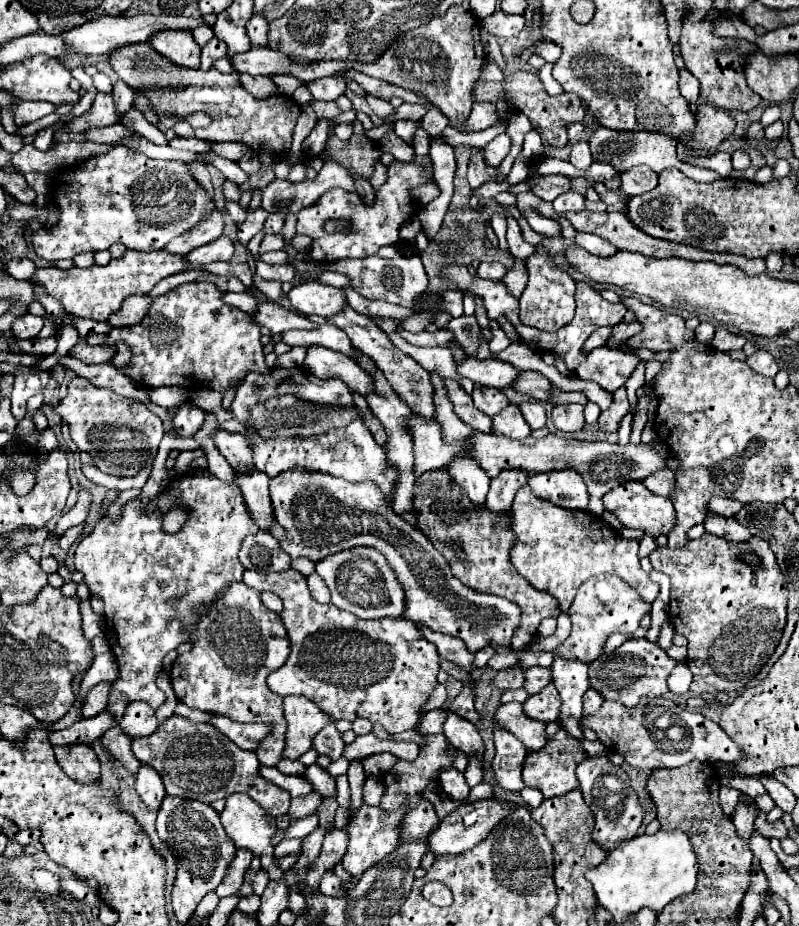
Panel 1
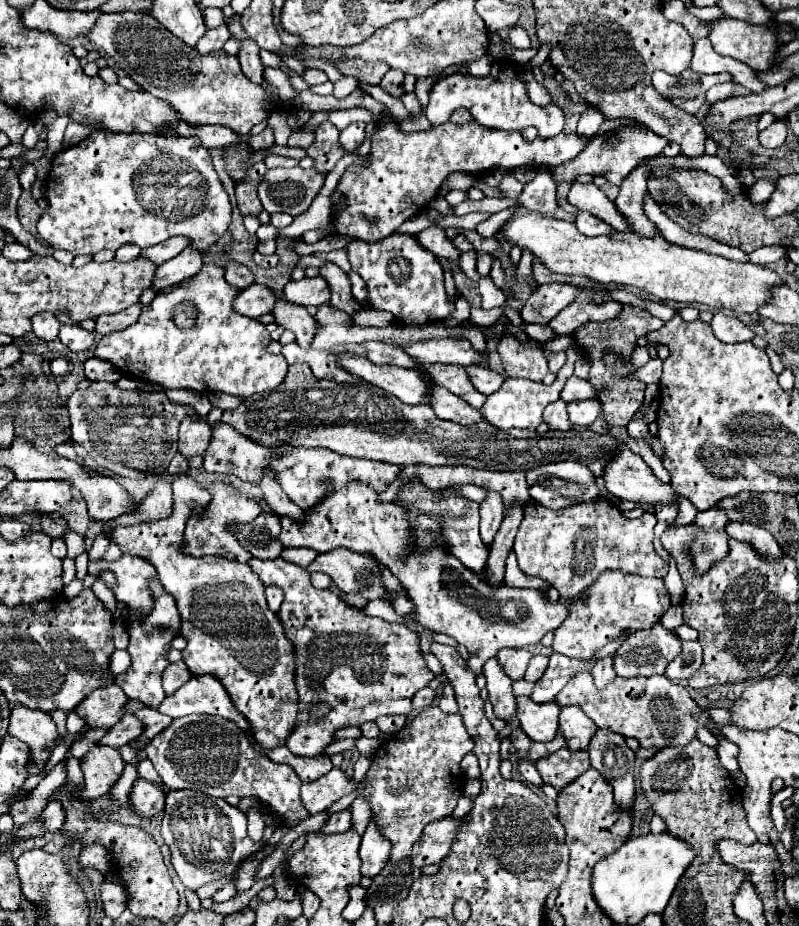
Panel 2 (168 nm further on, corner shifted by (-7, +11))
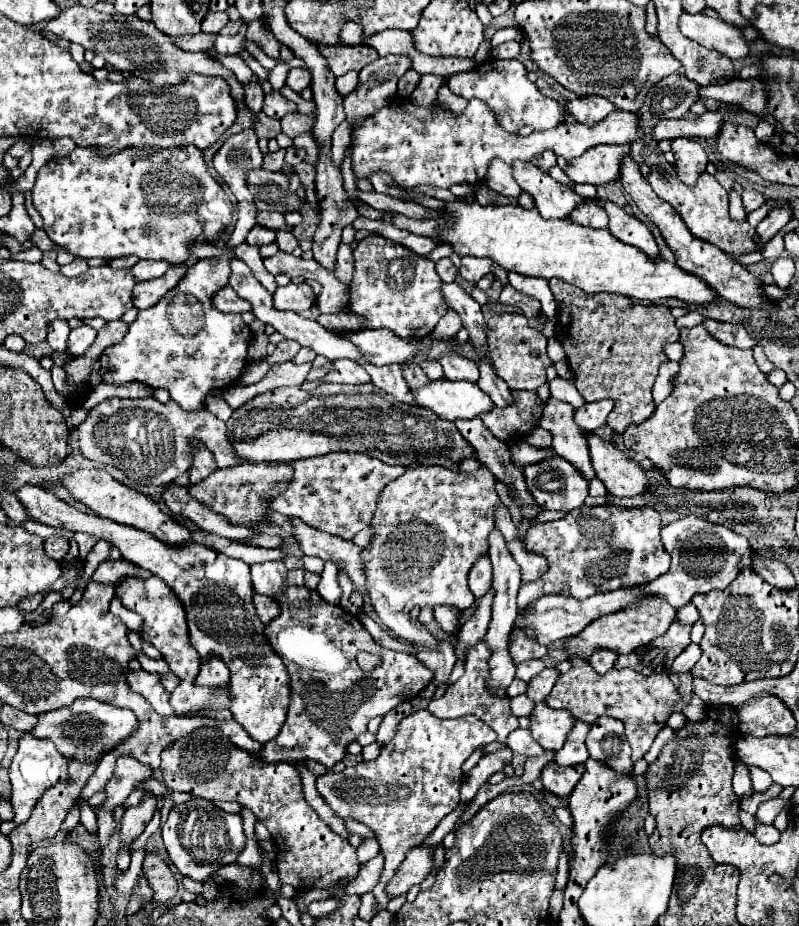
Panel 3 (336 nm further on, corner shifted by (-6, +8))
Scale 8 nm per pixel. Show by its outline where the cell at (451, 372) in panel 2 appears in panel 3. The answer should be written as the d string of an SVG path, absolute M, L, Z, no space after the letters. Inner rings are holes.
M424 361L424 363L420 363L420 367L422 367L422 371L434 381L434 379L442 379L444 377L444 373L442 373L442 367L436 363L436 361Z

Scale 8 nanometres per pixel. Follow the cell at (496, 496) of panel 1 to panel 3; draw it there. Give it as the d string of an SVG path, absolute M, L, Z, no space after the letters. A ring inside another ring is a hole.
M494 589L488 591L488 595L484 595L482 599L476 599L478 611L474 613L474 619L470 619L470 623L466 623L466 627L462 627L456 635L456 657L460 661L466 659L466 649L476 645L478 641L484 639L486 635L486 627L490 623L490 611L492 611L492 599L494 599Z

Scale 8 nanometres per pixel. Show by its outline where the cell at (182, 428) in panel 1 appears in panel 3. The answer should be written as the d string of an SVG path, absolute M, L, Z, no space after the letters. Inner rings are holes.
M198 451L198 459L194 459L194 467L190 467L190 483L200 483L208 475L216 471L216 461L208 451Z

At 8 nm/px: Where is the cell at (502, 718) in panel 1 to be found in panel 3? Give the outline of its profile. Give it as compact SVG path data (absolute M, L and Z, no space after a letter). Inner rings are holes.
M536 703L530 715L532 737L550 751L558 751L566 743L566 735L574 727L574 717L566 709L552 709L546 703Z

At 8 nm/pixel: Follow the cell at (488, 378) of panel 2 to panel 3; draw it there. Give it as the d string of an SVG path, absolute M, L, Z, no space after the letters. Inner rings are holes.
M456 353L440 355L438 363L442 365L446 379L452 379L452 381L464 379L464 381L470 381L470 383L478 383L480 373L478 373L478 365L476 363L470 363L468 359L462 359Z

